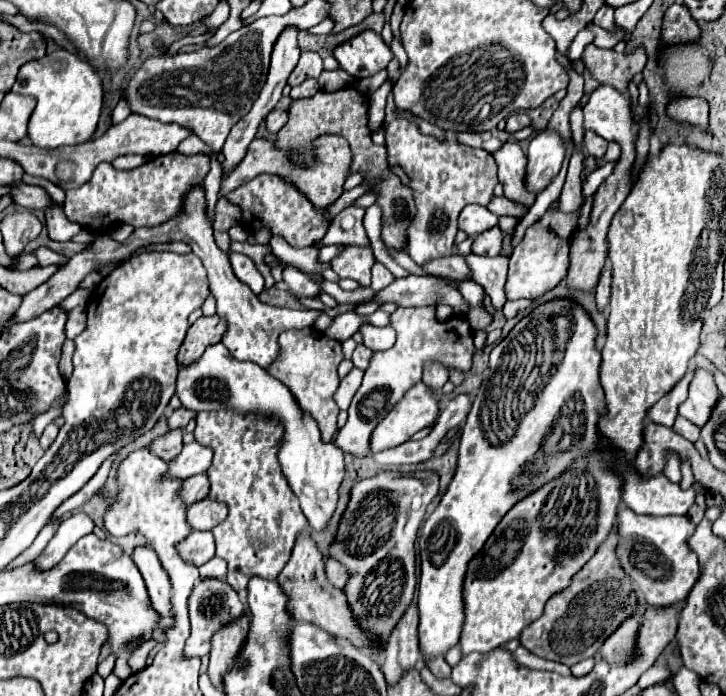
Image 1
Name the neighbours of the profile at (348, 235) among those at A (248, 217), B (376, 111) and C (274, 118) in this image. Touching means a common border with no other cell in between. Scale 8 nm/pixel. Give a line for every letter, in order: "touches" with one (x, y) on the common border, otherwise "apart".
A: touches (332, 219)
B: apart
C: apart

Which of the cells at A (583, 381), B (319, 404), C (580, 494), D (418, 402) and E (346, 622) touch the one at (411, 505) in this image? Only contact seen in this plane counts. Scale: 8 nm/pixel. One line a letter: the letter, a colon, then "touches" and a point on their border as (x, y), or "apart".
A: touches (424, 517)
B: apart
C: apart
D: apart
E: touches (351, 612)

